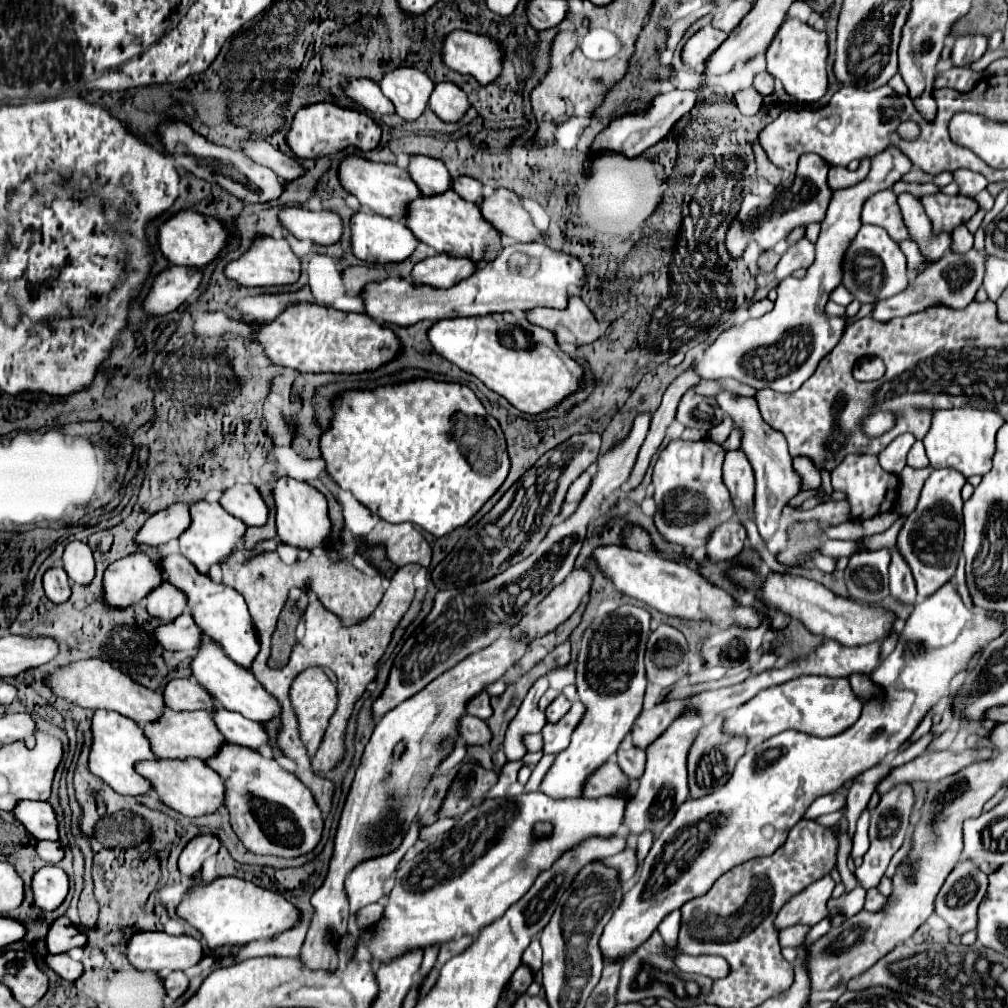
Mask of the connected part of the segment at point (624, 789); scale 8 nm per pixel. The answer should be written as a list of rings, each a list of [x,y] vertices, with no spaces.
[[[610,759],[594,775],[588,777],[584,795],[588,799],[592,799],[592,797],[600,799],[602,795],[618,795],[618,793],[622,793],[622,797],[626,801],[630,801],[634,797],[632,781],[622,773],[618,763],[614,759]]]

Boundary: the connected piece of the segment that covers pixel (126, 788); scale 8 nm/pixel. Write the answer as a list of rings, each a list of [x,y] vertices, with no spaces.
[[[98,709],[92,719],[92,735],[94,735],[94,743],[90,751],[90,771],[96,777],[100,777],[120,795],[146,795],[152,791],[150,781],[138,775],[138,771],[134,771],[136,763],[158,759],[152,753],[152,747],[138,723],[134,723],[124,715],[118,715],[116,711]]]

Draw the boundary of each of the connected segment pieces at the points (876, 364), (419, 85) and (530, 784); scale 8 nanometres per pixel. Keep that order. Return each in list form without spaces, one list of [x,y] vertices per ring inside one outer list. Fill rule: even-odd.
[[[860,361],[856,367],[854,367],[854,377],[858,381],[876,381],[884,375],[886,367],[882,361]]]
[[[400,67],[384,75],[380,81],[382,93],[394,103],[396,113],[406,121],[416,121],[428,107],[434,81],[418,69]]]
[[[544,755],[539,763],[534,768],[528,782],[525,785],[524,792],[536,791],[542,782],[542,779],[546,775],[548,769],[552,766],[555,755]]]

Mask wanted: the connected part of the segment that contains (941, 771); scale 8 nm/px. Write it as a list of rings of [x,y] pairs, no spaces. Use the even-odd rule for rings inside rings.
[[[982,747],[982,749],[964,749],[964,751],[940,751],[940,753],[924,753],[916,759],[912,759],[906,765],[896,767],[880,785],[878,793],[890,791],[896,783],[912,783],[912,781],[926,781],[934,783],[948,775],[954,775],[962,767],[968,767],[970,763],[978,759],[990,759],[994,755],[994,749]]]

